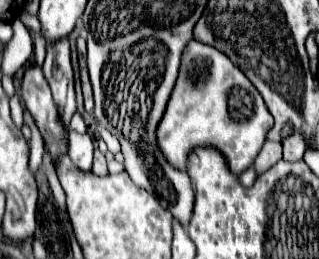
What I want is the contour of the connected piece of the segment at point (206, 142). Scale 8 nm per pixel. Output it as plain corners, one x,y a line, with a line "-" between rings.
190,39
184,53
182,53
178,79
176,79
176,85
174,85
172,95
168,99
164,117
160,119
160,125
156,129
158,149
162,151
166,161
170,161
170,165
174,169
186,171
188,155
196,147
212,147
212,149
216,149
224,155
228,169
234,175
240,175
256,159
256,155
262,149
262,143
264,143
266,133
272,127
272,123
274,123
274,119
272,119
270,111
264,107
264,101
262,101
260,93
252,87
252,83
244,77
244,73
240,73
240,69
236,69
236,65
224,53
220,53
218,49
214,49
210,45
204,45
196,39

